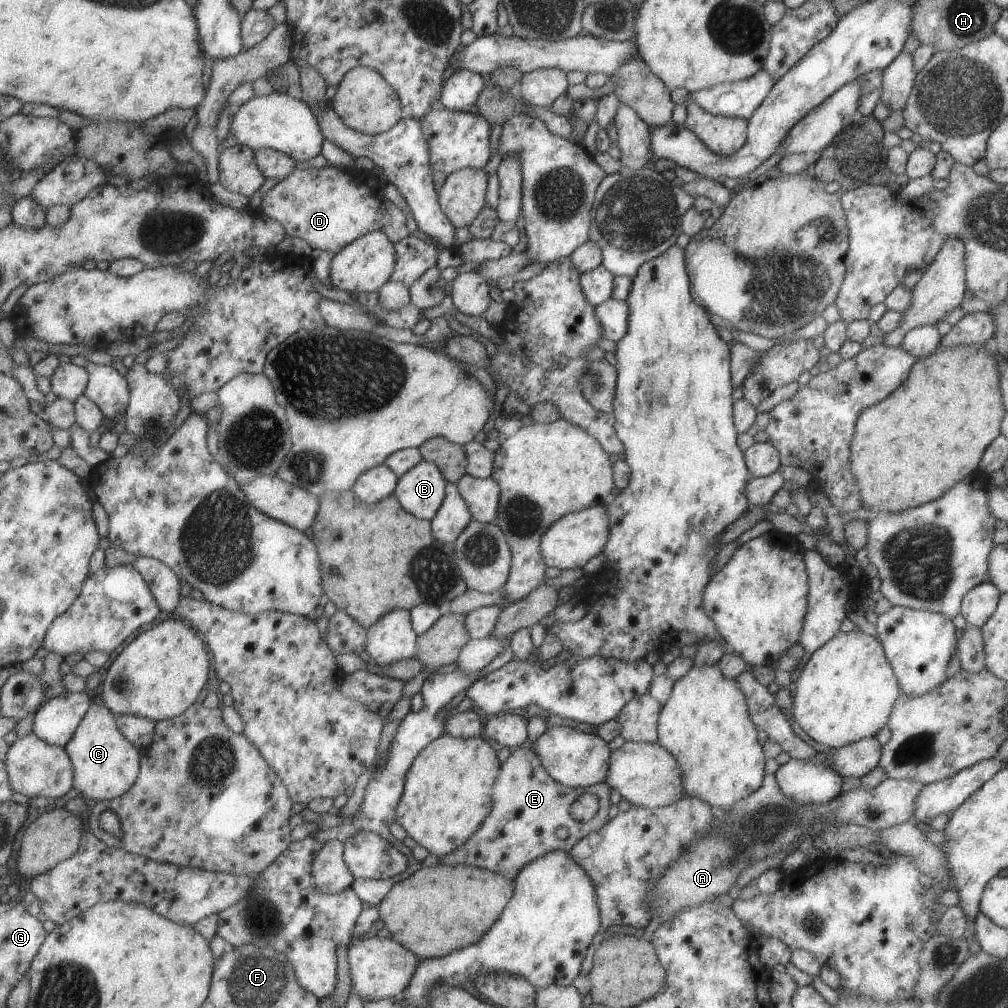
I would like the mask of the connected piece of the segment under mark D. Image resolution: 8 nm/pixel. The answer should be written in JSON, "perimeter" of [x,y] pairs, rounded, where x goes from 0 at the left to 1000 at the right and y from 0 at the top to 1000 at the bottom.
{"perimeter":[[[324,164],[293,169],[262,194],[258,206],[277,218],[286,234],[301,237],[312,248],[337,252],[346,242],[371,229],[384,230],[394,243],[407,233],[404,214],[382,194],[382,183],[378,180],[362,171],[354,173],[349,166]]]}

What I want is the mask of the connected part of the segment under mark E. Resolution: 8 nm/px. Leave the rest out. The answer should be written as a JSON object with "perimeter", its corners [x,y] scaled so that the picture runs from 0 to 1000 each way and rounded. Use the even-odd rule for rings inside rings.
{"perimeter":[[[527,739],[513,741],[498,756],[493,778],[489,780],[488,809],[459,841],[438,850],[437,856],[473,859],[499,867],[505,873],[512,873],[523,857],[551,843],[565,845],[584,825],[591,825],[603,815],[604,789],[605,784],[600,777],[573,782],[556,778],[543,766],[540,758],[537,758]],[[580,786],[592,792],[594,802],[584,815],[574,815],[570,813],[567,802]]]}

